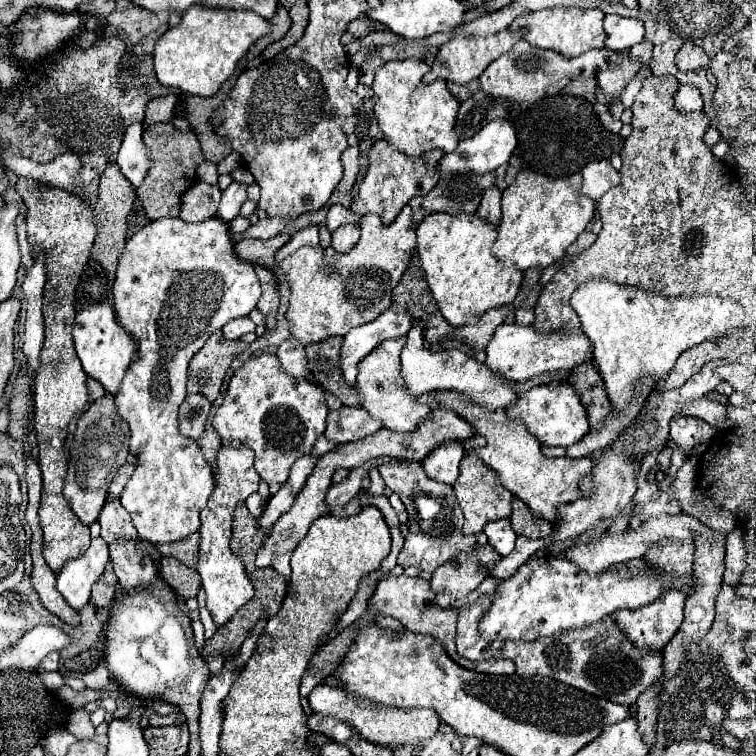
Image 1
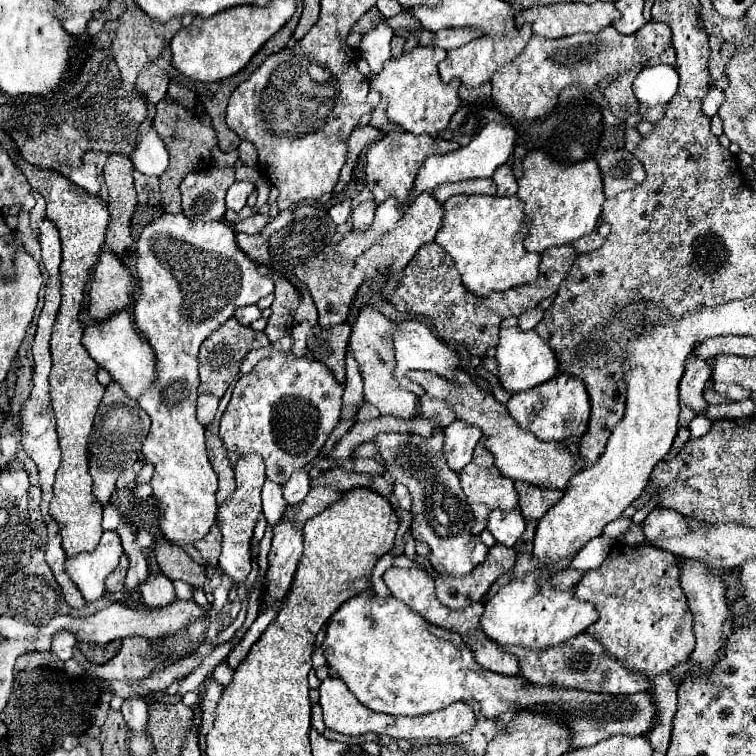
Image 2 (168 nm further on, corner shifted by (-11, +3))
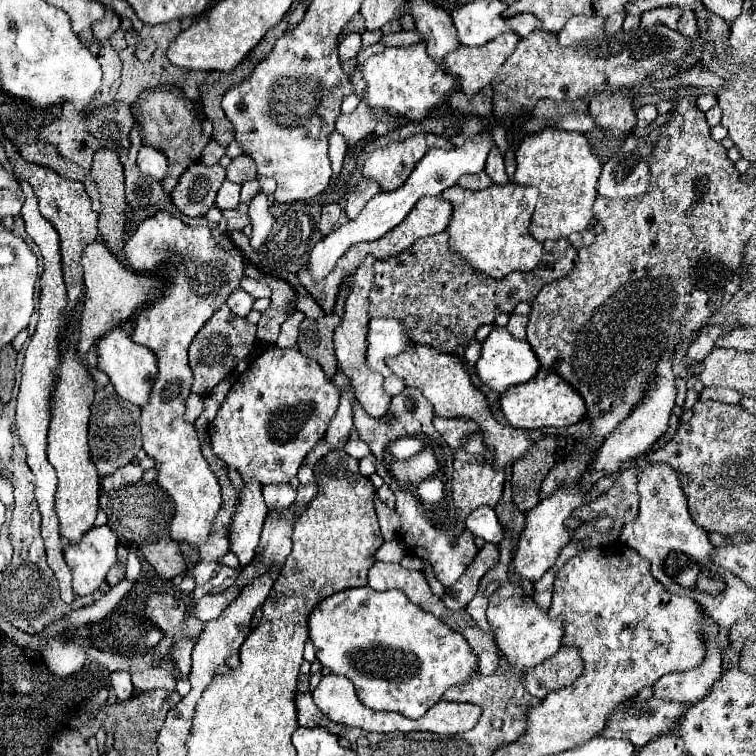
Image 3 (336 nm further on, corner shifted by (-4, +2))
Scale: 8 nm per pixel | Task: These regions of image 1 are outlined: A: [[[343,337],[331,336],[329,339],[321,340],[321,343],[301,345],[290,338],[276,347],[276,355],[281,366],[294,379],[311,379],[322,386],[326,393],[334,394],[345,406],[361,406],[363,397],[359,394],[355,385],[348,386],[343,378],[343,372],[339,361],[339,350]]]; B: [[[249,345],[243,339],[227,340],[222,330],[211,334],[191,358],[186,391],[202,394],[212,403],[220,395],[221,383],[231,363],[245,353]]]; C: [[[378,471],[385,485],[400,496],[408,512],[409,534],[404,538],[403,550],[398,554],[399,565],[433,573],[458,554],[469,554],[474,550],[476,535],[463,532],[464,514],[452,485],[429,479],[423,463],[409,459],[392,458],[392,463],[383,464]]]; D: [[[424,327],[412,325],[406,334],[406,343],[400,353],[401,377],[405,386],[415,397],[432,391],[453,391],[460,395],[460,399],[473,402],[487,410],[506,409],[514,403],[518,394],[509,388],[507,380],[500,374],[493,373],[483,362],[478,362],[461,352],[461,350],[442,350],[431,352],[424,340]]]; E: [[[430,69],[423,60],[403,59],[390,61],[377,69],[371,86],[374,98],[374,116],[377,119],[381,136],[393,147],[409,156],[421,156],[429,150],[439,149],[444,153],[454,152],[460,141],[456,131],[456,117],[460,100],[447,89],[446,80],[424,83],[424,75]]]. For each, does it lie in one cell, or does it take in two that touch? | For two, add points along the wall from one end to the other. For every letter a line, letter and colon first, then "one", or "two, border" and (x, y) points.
A: two, border (304, 345), (306, 362), (311, 378)
B: one
C: one
D: one
E: one

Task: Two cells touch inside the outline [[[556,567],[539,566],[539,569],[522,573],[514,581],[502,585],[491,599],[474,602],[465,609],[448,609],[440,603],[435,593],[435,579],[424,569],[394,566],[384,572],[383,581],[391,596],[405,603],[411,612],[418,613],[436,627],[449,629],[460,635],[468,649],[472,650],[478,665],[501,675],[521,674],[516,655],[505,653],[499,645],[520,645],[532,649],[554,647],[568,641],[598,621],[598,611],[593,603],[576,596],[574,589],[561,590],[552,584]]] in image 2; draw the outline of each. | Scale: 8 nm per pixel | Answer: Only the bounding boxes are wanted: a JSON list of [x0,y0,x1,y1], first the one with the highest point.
[[383,566,521,676],[480,566,598,649]]

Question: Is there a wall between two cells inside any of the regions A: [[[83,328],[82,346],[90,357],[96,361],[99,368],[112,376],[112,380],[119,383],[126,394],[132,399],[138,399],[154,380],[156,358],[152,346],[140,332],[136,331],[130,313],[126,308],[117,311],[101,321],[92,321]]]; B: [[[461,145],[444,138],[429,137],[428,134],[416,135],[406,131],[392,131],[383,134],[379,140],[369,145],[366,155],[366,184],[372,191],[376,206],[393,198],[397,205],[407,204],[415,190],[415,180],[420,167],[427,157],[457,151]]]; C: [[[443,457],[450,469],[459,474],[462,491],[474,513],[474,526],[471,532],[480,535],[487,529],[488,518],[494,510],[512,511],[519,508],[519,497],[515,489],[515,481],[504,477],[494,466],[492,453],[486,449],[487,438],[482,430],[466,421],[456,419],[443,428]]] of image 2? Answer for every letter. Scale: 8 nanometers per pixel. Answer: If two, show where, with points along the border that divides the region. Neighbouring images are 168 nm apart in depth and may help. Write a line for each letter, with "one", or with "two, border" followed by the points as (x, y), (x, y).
A: one
B: one
C: two, border (483, 436), (477, 441), (471, 458), (459, 473)

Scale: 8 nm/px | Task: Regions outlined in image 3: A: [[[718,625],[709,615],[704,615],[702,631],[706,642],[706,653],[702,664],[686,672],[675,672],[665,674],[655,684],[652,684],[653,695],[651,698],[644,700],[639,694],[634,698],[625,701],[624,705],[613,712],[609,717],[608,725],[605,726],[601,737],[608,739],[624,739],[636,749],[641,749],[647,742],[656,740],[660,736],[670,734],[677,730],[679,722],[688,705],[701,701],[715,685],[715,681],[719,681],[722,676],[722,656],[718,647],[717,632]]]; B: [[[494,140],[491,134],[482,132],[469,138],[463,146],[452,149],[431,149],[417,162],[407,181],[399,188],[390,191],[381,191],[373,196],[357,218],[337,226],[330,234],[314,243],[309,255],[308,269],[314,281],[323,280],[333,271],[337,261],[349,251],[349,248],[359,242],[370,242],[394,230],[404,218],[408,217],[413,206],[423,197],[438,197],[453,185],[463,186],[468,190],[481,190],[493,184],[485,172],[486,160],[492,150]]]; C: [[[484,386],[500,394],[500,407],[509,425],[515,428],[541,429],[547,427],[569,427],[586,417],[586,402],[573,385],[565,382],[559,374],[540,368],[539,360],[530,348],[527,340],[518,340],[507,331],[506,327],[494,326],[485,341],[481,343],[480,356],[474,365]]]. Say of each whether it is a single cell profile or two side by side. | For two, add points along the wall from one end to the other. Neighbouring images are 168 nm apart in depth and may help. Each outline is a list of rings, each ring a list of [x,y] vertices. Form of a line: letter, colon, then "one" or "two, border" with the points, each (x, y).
A: two, border (651, 697), (678, 701), (687, 705)
B: two, border (484, 169), (476, 173), (465, 173), (456, 182), (457, 184)
C: two, border (539, 367), (530, 379), (511, 385), (500, 394)

